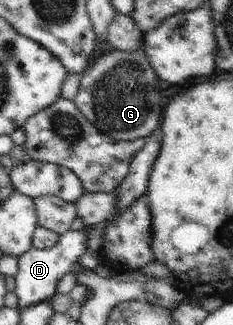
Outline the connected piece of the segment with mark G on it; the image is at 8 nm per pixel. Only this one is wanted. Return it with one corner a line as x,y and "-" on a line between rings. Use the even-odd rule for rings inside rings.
143,43
134,51
105,51
94,56
91,65
85,69
73,102
100,133
113,140
131,142
148,138
161,125
162,101
157,88
158,78

